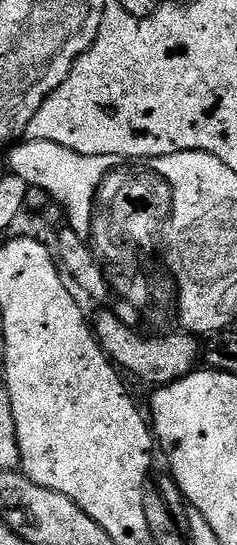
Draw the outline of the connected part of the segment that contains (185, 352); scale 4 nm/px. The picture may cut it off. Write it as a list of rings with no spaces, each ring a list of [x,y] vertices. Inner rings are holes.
[[[106,309],[94,319],[94,334],[100,342],[104,354],[112,360],[121,372],[133,375],[144,383],[152,383],[153,388],[165,387],[167,383],[178,381],[197,370],[202,359],[202,343],[195,335],[178,333],[169,339],[147,339],[135,327],[129,327],[115,315],[112,309]]]

